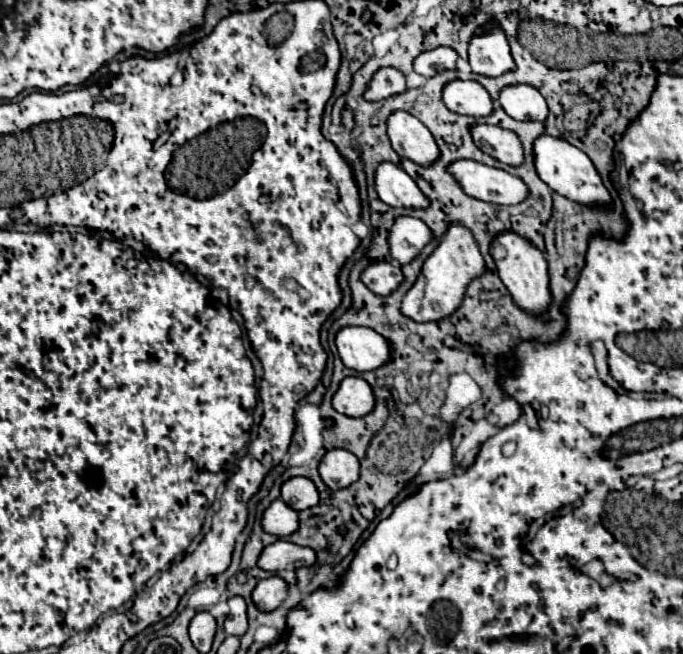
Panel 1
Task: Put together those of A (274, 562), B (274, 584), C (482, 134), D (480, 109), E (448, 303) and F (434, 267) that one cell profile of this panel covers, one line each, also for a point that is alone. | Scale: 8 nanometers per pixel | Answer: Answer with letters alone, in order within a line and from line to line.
A
B
C
D
E F

